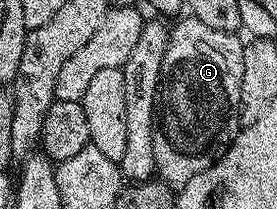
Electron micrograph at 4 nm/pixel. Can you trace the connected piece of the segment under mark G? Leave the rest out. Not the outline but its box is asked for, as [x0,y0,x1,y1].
[153,17,245,192]

